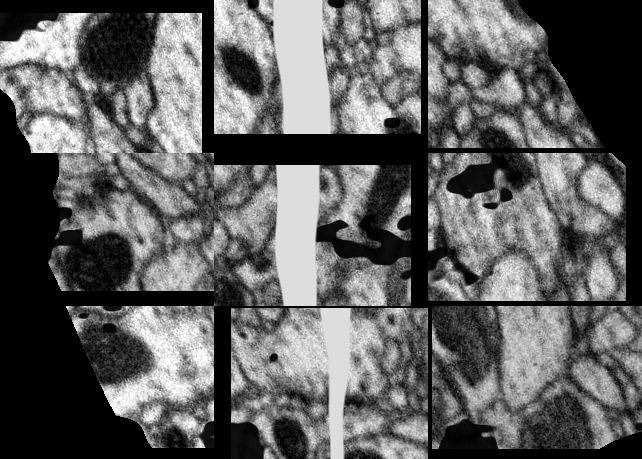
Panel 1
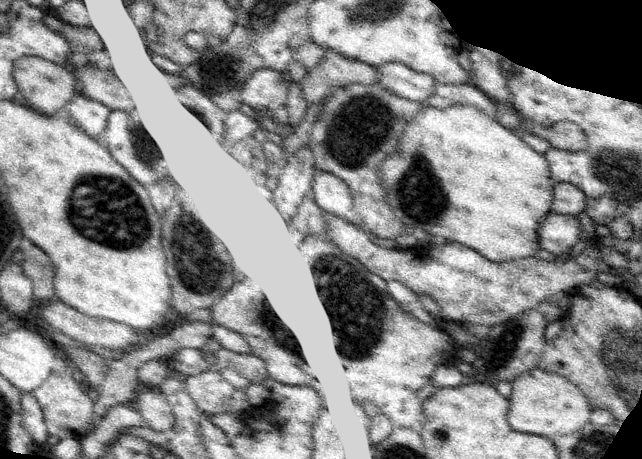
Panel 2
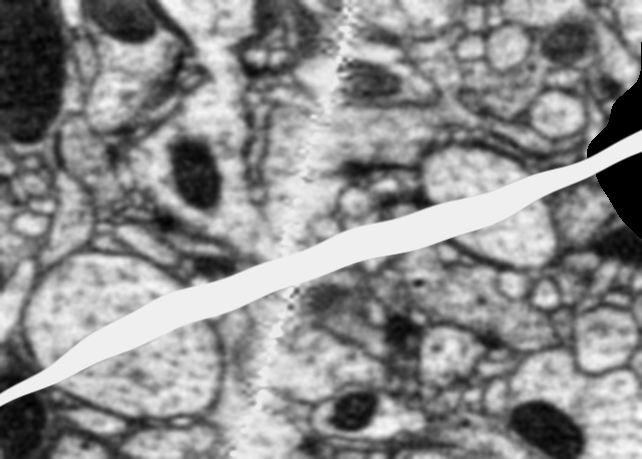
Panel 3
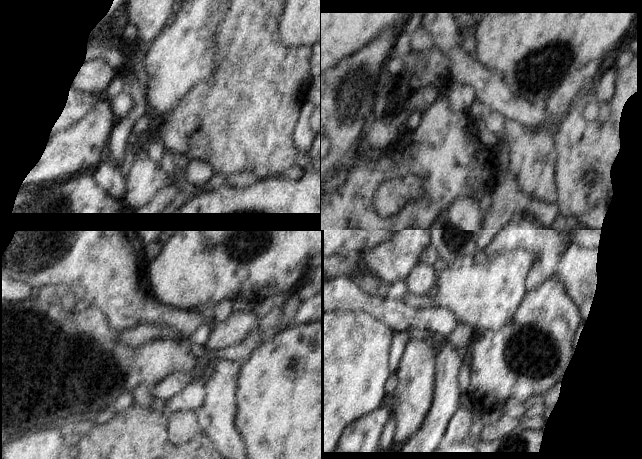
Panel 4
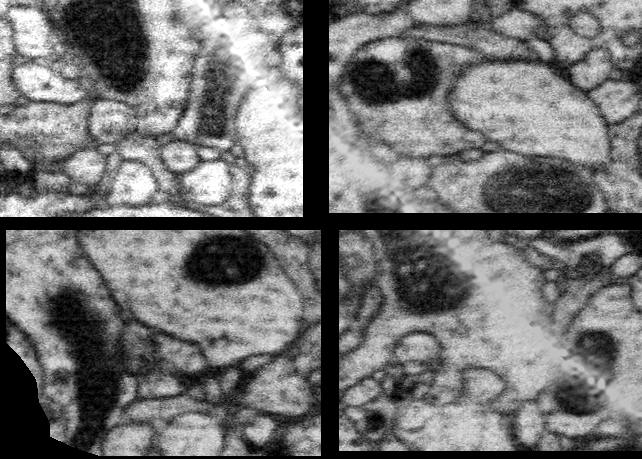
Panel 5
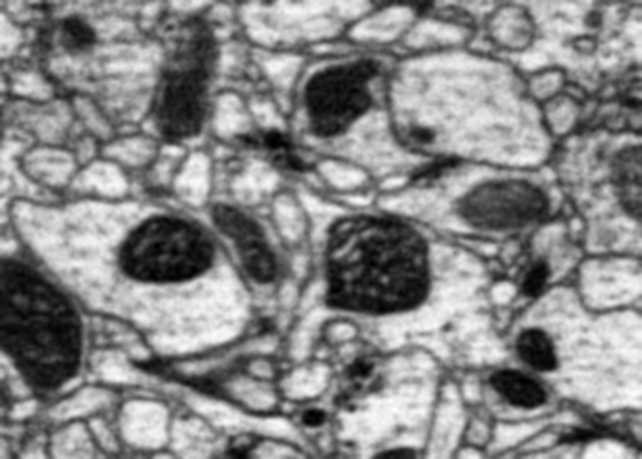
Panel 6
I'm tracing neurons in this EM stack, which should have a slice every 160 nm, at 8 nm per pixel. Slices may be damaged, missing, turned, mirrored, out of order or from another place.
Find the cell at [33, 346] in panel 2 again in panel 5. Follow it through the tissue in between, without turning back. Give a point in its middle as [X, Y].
[193, 443]

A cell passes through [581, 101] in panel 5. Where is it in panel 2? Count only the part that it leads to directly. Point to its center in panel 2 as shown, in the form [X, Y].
[458, 172]

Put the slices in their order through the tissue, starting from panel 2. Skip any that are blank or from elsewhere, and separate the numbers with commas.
2, 6, 5, 1, 4, 3

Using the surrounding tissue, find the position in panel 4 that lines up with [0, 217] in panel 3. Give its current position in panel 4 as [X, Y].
[166, 441]

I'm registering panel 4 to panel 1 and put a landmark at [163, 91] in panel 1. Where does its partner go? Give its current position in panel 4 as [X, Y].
[337, 422]

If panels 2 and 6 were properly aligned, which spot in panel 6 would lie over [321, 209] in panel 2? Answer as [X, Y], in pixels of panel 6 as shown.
[322, 192]

